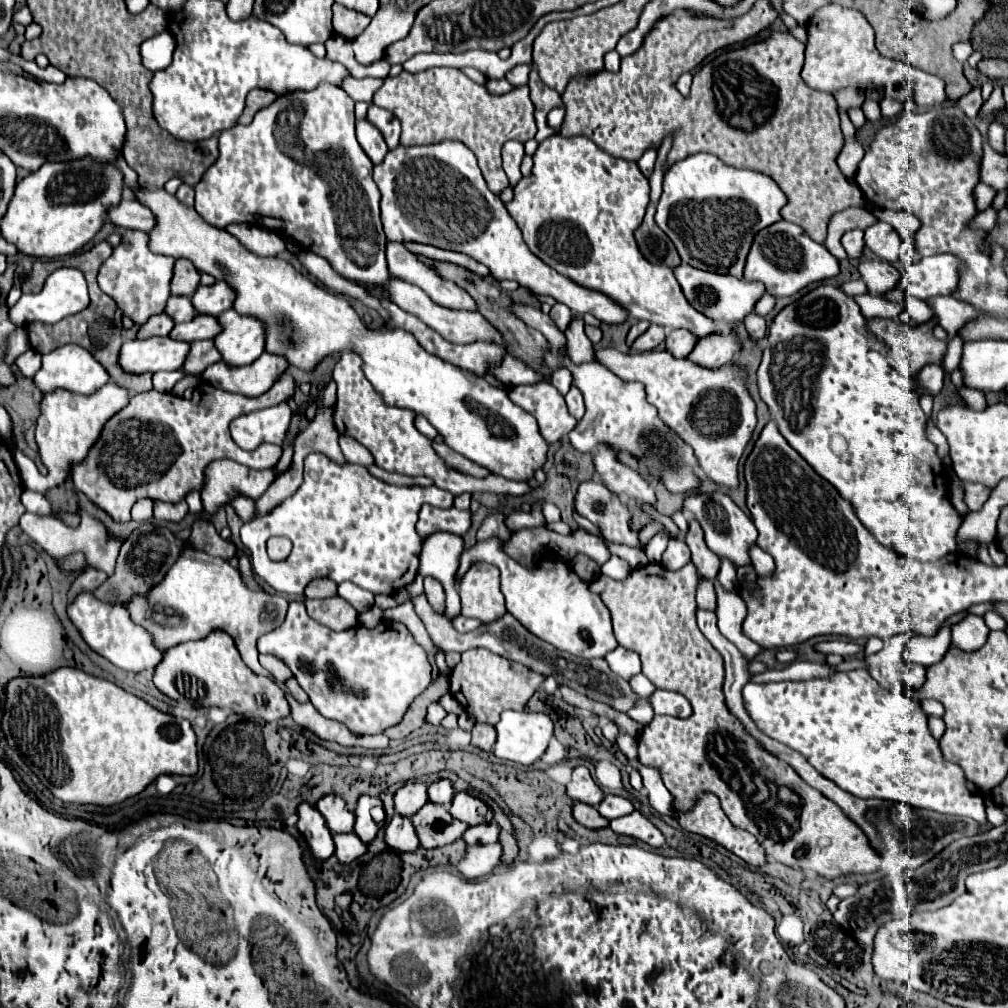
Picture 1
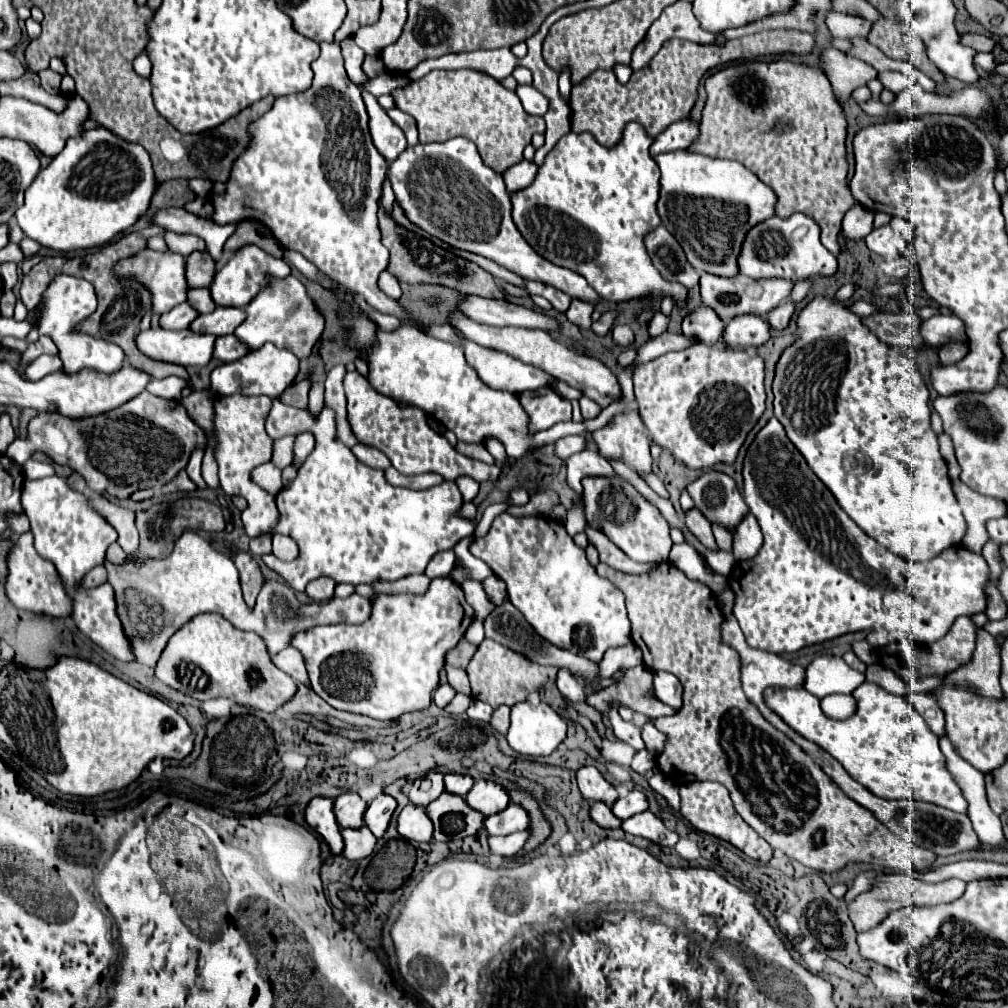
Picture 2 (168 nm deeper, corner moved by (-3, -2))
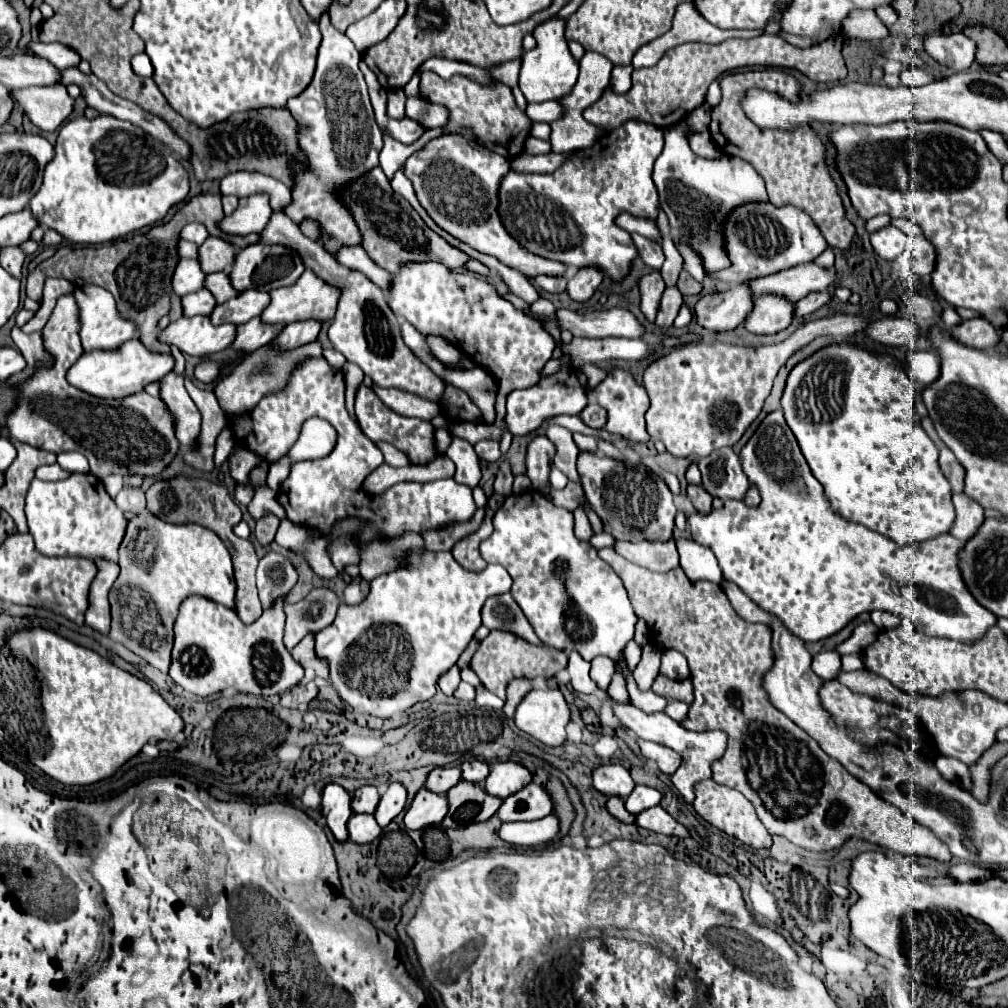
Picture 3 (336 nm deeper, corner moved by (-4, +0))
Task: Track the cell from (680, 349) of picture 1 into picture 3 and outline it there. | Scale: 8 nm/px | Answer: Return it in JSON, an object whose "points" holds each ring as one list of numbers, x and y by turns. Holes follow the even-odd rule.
{"points":[[747,284,731,286,727,292,705,294,697,306,695,316,703,328,733,330,745,322,753,310,753,292]]}

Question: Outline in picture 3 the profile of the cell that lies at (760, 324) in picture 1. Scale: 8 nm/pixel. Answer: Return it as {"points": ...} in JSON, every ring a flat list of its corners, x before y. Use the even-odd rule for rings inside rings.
{"points":[[811,292,809,296,801,298,797,304,795,304,795,316,807,316,819,308,823,308,825,304,829,304,833,300,833,294,831,292]]}

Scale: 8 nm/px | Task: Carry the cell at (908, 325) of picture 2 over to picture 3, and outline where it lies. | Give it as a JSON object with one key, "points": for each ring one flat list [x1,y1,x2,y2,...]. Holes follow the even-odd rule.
{"points":[[855,314,821,318,799,328,791,338,773,346,731,346,731,344,689,344,675,350,645,370,643,384,651,406,645,414,651,440,661,440,679,458,707,456,711,450,739,442,747,426,759,416,773,380,787,358,817,336,847,338,863,332,869,322]]}

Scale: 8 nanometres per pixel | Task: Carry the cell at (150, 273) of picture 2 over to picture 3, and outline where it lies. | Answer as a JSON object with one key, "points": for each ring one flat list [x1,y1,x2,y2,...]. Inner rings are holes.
{"points":[[183,258,173,274,173,290,177,296,191,294,195,290,201,290,205,284,205,272,201,270,197,260,187,260]]}

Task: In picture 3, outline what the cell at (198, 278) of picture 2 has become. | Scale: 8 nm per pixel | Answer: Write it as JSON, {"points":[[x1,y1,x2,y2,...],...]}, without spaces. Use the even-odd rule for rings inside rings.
{"points":[[209,236,207,242,199,246,199,262,203,266,203,272,229,272,235,260,235,252,235,244,217,236]]}

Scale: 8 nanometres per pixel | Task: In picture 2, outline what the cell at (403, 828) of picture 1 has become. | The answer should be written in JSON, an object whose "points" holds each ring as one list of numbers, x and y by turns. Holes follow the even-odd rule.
{"points":[[408,804,398,816,398,834,402,838,414,840,414,842,432,840,432,824,430,824,430,818,426,816,424,808]]}

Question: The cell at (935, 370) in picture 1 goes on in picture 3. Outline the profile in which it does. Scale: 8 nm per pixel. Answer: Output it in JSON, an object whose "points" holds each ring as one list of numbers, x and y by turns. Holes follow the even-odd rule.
{"points":[[983,318,963,320,955,330,951,330,951,334,959,338,959,342,975,348,993,348,1001,340,1001,332,997,332,995,326]]}

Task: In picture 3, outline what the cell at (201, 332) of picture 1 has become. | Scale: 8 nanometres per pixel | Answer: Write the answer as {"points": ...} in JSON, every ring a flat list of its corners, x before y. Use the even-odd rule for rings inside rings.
{"points":[[243,290,235,298,219,304,211,314,211,322,215,322,217,326,223,322,231,322,231,324,249,322,251,318,259,316,265,310,269,300,271,300,269,292]]}

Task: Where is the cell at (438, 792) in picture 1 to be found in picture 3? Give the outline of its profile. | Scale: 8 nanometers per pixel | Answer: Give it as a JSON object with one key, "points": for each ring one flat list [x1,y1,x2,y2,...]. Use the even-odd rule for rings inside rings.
{"points":[[473,760,473,762,463,762,461,764,463,770,463,780,469,782,483,782,489,774,489,764,485,760]]}

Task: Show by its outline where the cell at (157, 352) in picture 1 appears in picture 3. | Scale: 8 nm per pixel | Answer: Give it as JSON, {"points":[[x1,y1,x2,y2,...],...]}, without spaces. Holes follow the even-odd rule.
{"points":[[191,316,171,322,167,330,161,330,159,340,175,344,181,352,187,352,191,356,209,356,231,346,235,336,235,324,213,326,209,316]]}

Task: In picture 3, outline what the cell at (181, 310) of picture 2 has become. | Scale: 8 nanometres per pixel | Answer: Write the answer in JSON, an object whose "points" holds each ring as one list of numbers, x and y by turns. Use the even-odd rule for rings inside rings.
{"points":[[201,288,199,292,187,294,183,298,183,310,185,316,195,316,195,314,211,314,213,308,217,306,213,294,207,288]]}

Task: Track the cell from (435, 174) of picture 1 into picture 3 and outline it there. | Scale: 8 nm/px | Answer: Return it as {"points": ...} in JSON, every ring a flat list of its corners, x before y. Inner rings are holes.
{"points":[[457,134,429,140,405,162,405,174,413,182,419,202,429,212,429,216,451,236,483,254,495,256,499,262,523,272,525,276,565,274,567,266,539,258,535,254,527,254,527,250,521,250,521,246,507,234,507,230,503,230,497,214,497,192,499,180,509,172,509,168,509,158,503,158,501,154,475,142,467,142]]}

